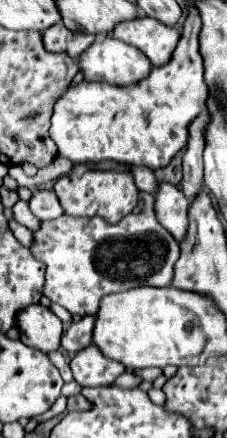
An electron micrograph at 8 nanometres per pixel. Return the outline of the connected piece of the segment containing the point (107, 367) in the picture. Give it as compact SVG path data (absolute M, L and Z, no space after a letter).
M90 344L88 348L76 352L70 362L70 368L74 372L74 380L80 386L108 386L120 374L126 372L120 362L104 358L104 354L96 350L96 344Z

